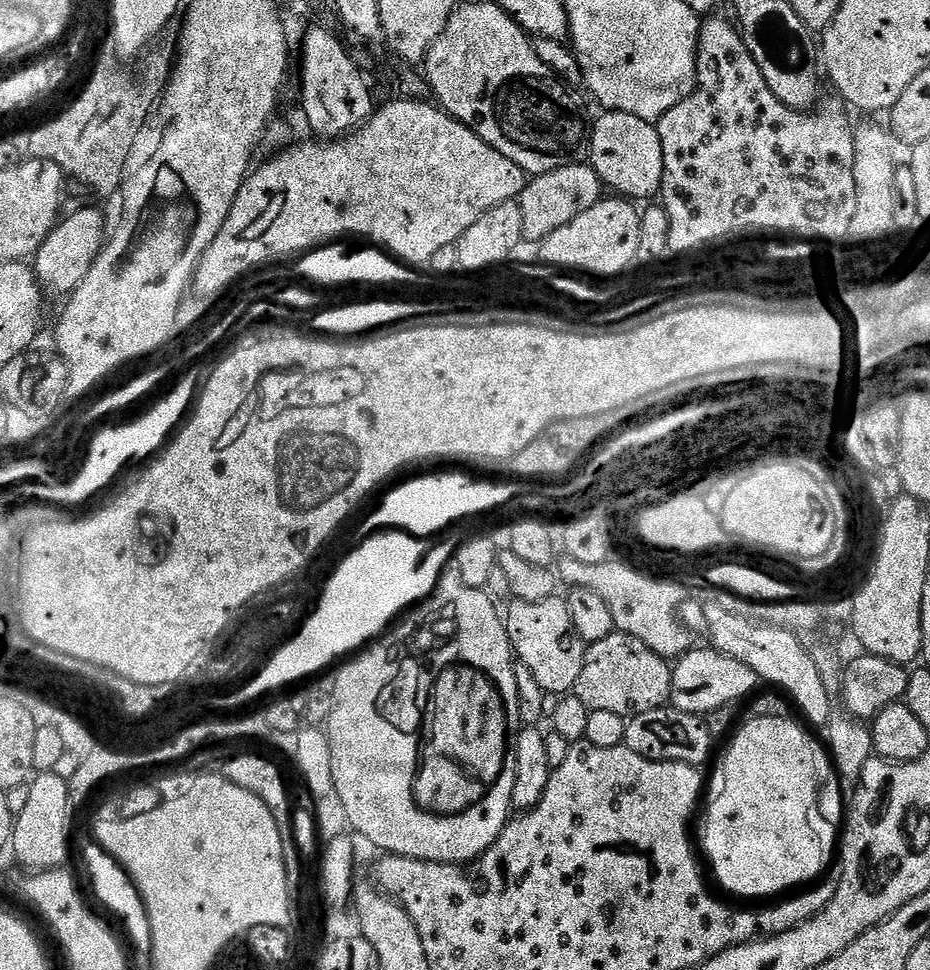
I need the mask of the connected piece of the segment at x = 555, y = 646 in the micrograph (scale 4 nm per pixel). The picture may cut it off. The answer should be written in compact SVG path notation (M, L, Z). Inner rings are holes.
M559 595L542 598L542 602L522 602L512 600L504 616L504 625L512 643L515 659L530 674L534 674L538 686L549 697L559 698L571 693L578 682L582 670L586 645L584 639L574 630L570 622L570 606L567 599Z

